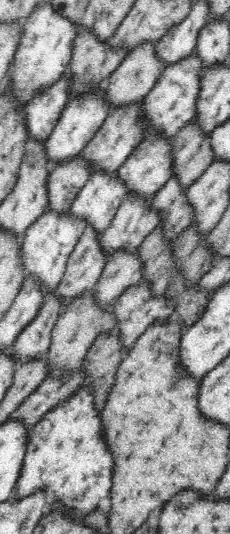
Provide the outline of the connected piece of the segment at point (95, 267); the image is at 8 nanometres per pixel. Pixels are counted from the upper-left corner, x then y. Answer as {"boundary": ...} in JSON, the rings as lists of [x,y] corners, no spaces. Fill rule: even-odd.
{"boundary":[[[90,222],[68,260],[68,268],[64,272],[62,282],[56,288],[58,294],[64,294],[64,304],[72,302],[74,296],[84,292],[86,288],[94,288],[102,278],[108,260],[110,254],[102,246],[102,234]]]}

